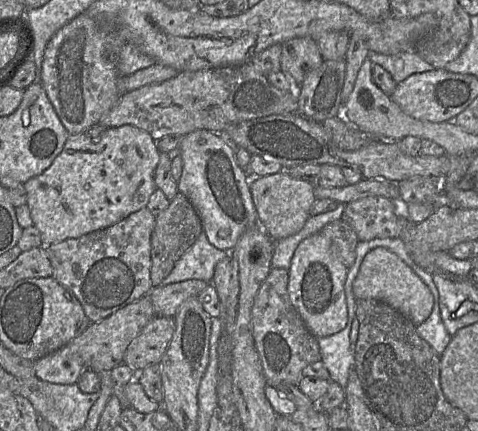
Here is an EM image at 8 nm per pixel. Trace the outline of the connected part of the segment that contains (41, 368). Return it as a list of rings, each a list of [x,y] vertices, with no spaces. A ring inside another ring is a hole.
[[[65,346],[34,361],[36,377],[55,384],[75,384],[85,369],[82,360]]]

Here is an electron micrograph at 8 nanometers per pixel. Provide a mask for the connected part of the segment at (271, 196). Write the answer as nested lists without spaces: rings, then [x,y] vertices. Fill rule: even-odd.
[[[284,172],[250,178],[250,191],[260,226],[273,240],[279,240],[298,232],[311,215],[311,207],[316,200],[315,186]]]

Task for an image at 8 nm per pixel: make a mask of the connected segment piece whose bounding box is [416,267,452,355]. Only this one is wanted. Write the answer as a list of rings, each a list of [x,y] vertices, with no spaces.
[[[419,267],[418,273],[416,274],[429,287],[434,299],[433,310],[430,316],[423,323],[418,325],[416,329],[419,336],[427,341],[435,351],[441,355],[451,341],[452,336],[446,330],[441,318],[439,292],[433,281],[433,274],[430,274],[428,271],[422,272]]]

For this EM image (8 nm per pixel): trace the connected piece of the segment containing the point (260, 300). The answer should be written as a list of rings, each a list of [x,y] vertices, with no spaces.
[[[272,268],[262,283],[252,308],[252,334],[263,372],[268,384],[298,386],[304,377],[303,369],[321,361],[318,338],[305,325],[299,312],[291,303],[288,294],[288,270]]]

